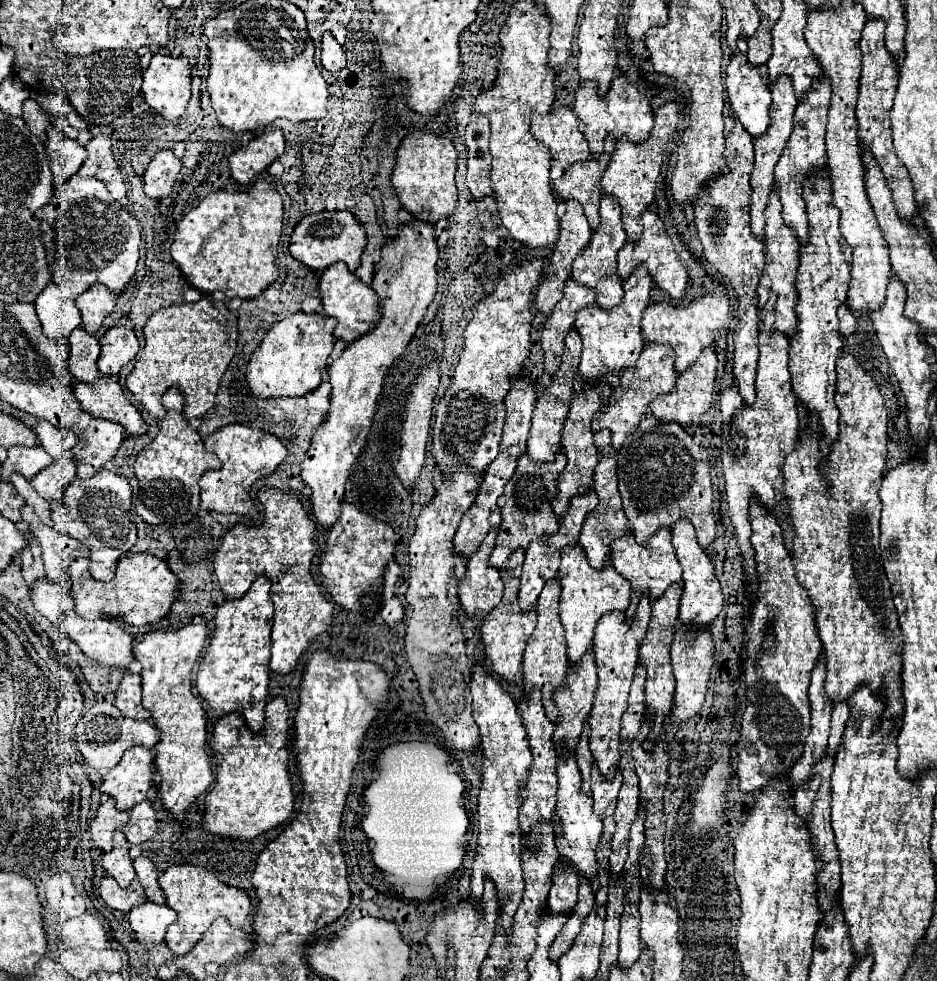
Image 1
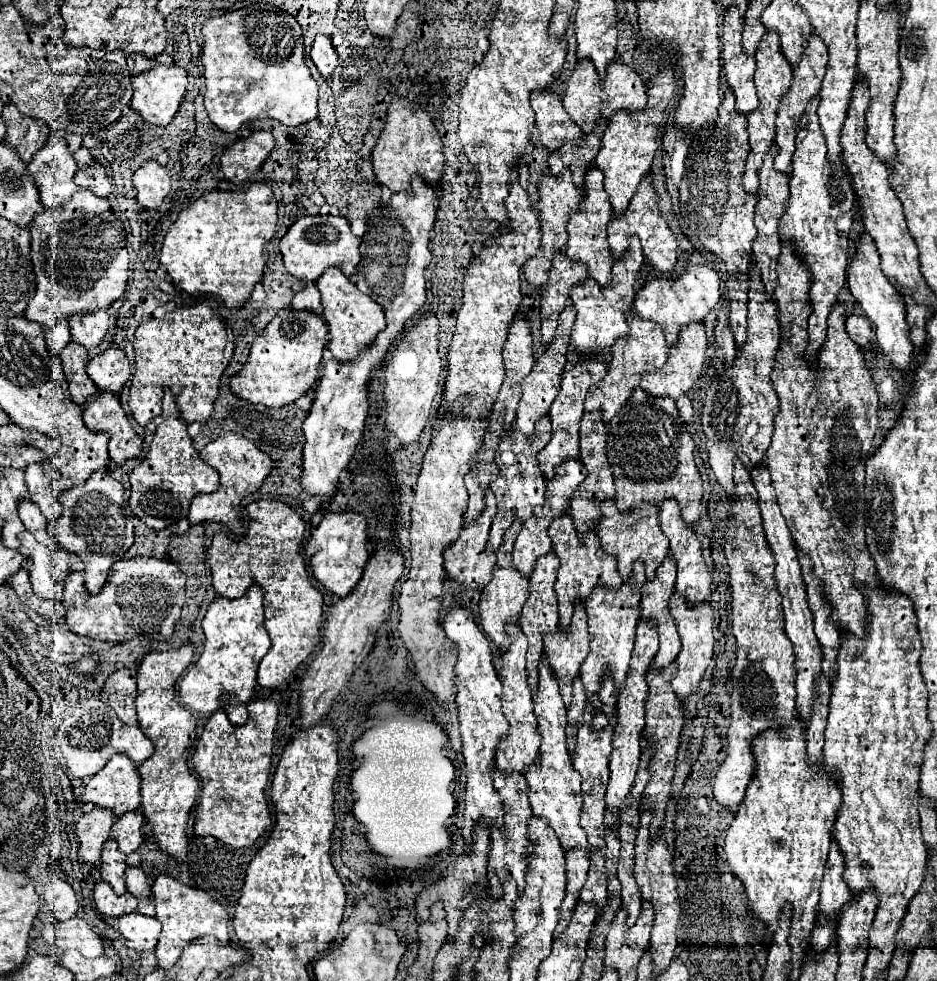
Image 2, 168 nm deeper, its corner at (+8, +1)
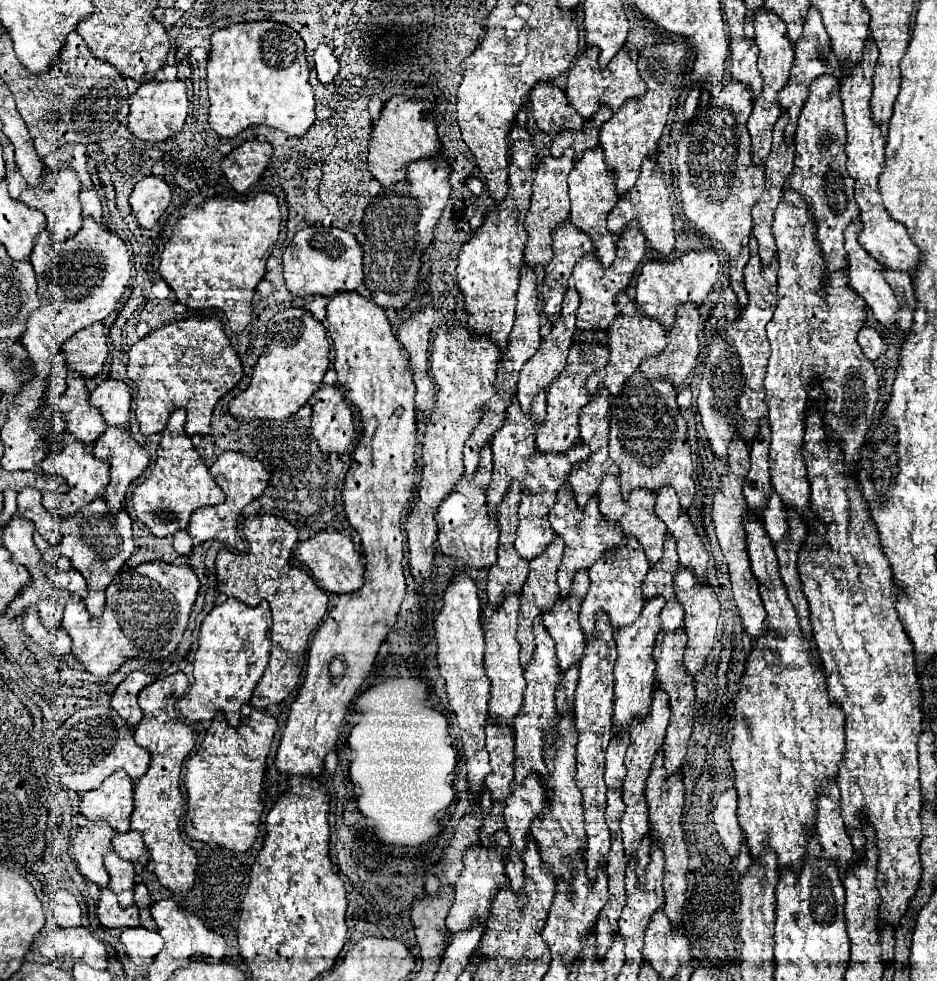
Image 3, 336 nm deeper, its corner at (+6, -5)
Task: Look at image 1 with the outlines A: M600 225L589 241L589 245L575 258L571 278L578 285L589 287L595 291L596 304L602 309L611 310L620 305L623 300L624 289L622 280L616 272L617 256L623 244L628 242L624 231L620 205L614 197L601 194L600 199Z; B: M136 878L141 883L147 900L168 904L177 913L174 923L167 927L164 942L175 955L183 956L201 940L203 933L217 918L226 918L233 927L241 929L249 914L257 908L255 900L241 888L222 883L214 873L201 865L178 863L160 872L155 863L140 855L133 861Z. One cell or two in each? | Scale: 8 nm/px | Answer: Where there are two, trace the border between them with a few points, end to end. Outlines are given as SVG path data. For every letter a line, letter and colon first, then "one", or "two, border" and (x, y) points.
A: one
B: two, border (161, 872), (158, 881), (160, 889), (164, 893), (166, 903)

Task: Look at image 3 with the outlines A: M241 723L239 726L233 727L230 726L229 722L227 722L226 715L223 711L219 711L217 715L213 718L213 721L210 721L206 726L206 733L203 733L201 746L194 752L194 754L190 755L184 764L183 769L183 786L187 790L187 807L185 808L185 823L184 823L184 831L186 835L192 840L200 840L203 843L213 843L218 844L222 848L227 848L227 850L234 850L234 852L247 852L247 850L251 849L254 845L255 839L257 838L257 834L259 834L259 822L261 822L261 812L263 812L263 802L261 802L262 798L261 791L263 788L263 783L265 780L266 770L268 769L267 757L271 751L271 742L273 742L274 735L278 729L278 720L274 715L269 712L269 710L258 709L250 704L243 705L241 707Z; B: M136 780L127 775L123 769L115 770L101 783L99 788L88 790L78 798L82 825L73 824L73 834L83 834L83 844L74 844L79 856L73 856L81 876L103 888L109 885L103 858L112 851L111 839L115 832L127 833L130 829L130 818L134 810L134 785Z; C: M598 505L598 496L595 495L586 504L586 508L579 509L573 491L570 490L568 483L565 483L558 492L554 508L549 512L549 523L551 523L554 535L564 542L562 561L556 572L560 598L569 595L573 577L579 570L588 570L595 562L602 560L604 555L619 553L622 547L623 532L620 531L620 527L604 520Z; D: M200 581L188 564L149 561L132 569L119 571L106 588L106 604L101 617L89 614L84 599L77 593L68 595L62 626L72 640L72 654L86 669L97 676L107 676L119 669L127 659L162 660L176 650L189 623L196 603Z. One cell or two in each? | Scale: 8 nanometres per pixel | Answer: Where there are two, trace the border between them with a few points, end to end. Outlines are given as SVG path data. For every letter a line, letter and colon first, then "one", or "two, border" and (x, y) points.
A: one
B: two, border (82, 816), (84, 815), (93, 821), (103, 820), (114, 832)
C: one
D: one

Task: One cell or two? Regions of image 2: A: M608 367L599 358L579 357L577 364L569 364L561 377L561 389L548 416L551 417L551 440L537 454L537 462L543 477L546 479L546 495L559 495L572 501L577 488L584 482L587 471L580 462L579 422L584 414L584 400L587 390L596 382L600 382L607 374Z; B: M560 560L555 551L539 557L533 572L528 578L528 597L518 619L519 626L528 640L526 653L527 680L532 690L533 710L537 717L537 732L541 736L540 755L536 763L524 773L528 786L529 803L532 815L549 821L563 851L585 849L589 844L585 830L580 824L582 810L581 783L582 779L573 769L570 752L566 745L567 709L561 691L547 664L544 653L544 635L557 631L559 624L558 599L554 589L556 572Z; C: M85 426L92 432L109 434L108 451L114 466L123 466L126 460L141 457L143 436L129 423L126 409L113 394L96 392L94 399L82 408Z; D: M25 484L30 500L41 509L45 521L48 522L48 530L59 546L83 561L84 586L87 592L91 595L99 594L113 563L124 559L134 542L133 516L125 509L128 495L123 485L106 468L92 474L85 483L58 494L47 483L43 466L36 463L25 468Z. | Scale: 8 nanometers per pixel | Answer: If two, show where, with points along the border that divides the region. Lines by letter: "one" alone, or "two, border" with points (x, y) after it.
A: two, border (579, 459), (573, 457), (566, 458), (554, 469), (551, 479), (546, 481)
B: two, border (544, 653), (537, 663), (537, 686), (533, 694)
C: one
D: two, border (59, 494), (57, 498), (61, 511), (57, 517), (48, 523)

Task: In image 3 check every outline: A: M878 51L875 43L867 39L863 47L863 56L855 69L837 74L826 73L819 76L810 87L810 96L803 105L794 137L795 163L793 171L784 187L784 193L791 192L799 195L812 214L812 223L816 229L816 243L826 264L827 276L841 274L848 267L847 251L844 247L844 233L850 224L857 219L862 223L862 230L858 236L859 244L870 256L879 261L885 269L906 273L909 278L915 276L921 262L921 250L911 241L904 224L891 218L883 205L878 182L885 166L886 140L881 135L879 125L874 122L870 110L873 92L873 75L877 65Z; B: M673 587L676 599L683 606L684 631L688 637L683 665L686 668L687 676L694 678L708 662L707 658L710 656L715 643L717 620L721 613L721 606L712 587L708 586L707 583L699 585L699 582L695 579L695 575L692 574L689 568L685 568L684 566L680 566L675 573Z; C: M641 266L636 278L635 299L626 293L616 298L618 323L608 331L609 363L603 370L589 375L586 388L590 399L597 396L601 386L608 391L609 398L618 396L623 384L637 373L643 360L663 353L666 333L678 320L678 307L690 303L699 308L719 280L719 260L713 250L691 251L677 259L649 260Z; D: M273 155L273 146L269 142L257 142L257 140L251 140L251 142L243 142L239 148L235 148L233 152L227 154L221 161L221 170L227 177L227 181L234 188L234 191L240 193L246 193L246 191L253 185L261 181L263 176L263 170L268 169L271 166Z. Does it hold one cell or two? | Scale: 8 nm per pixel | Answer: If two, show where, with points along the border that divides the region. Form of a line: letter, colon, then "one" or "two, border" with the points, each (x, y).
A: two, border (840, 78), (838, 94), (845, 127), (845, 166), (853, 181), (853, 195), (860, 218)
B: one
C: two, border (634, 300), (636, 307), (646, 317), (655, 319), (667, 331)
D: one

